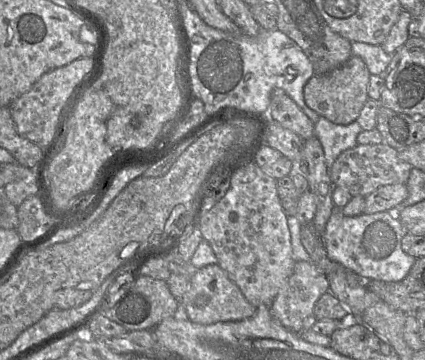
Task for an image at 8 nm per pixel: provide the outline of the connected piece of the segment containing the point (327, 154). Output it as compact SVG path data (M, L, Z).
M323 116L314 124L314 135L319 139L328 169L345 150L358 145L357 136L363 130L357 121L347 125L335 124Z

